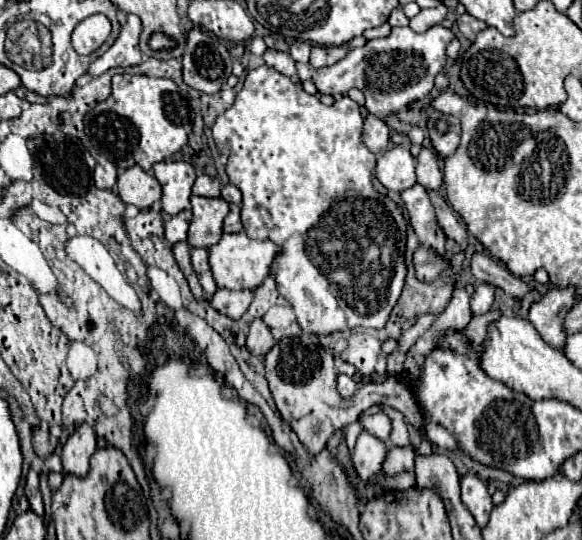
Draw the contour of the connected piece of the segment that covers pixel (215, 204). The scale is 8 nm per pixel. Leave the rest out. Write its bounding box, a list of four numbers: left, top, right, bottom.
[189,196,229,248]

